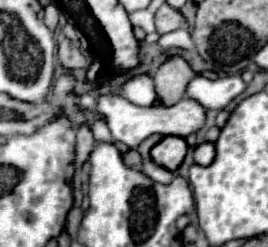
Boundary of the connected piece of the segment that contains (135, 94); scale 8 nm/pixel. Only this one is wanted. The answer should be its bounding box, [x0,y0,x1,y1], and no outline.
[121,73,157,105]

